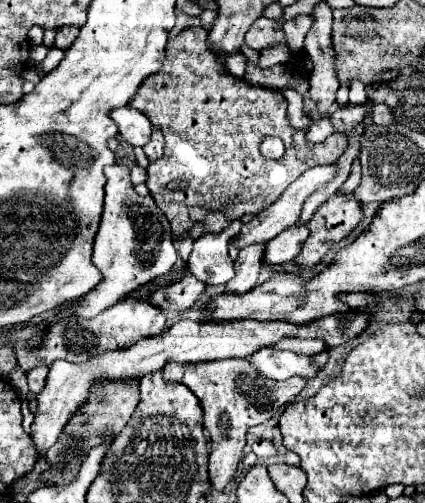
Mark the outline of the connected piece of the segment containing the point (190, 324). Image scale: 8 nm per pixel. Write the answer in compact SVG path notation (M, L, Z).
M348 310L340 316L326 316L314 320L312 324L288 324L284 320L228 320L228 322L194 322L194 320L180 320L160 336L150 336L140 340L138 344L124 348L124 350L108 350L102 352L82 364L72 364L64 360L56 360L50 366L50 374L46 380L44 390L38 400L38 412L32 424L32 440L38 452L46 452L52 444L56 444L64 424L76 414L76 408L84 404L88 398L90 388L96 380L122 380L122 378L142 378L148 372L162 370L168 360L176 360L180 364L186 362L204 362L204 360L220 360L220 358L246 358L260 348L268 348L278 344L282 338L318 338L326 344L326 348L340 346L356 336L360 336L368 328L370 310Z

